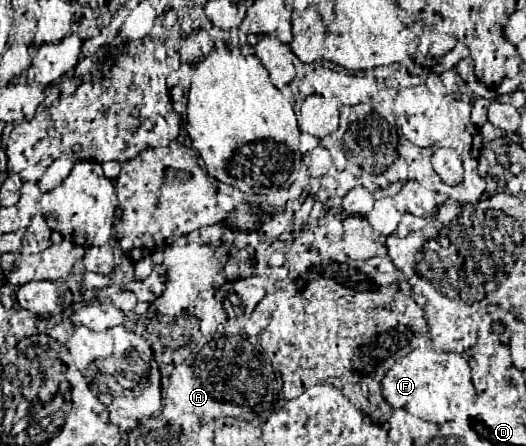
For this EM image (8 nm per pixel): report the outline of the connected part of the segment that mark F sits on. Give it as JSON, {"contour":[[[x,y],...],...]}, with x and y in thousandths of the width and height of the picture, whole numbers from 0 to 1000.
{"contour":[[[791,778],[738,827],[726,850],[726,890],[741,913],[764,913],[802,944],[856,948],[871,930],[882,930],[901,899],[890,809],[875,791]]]}

